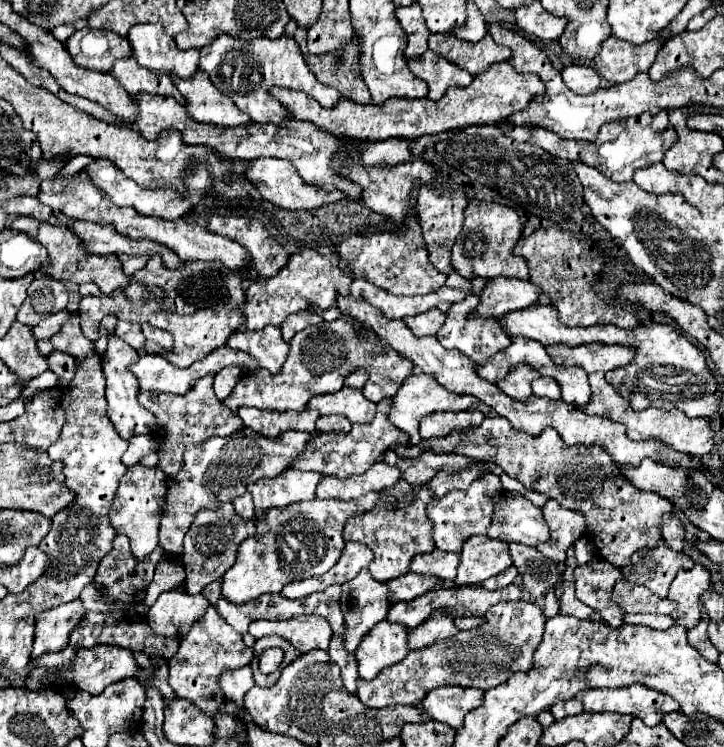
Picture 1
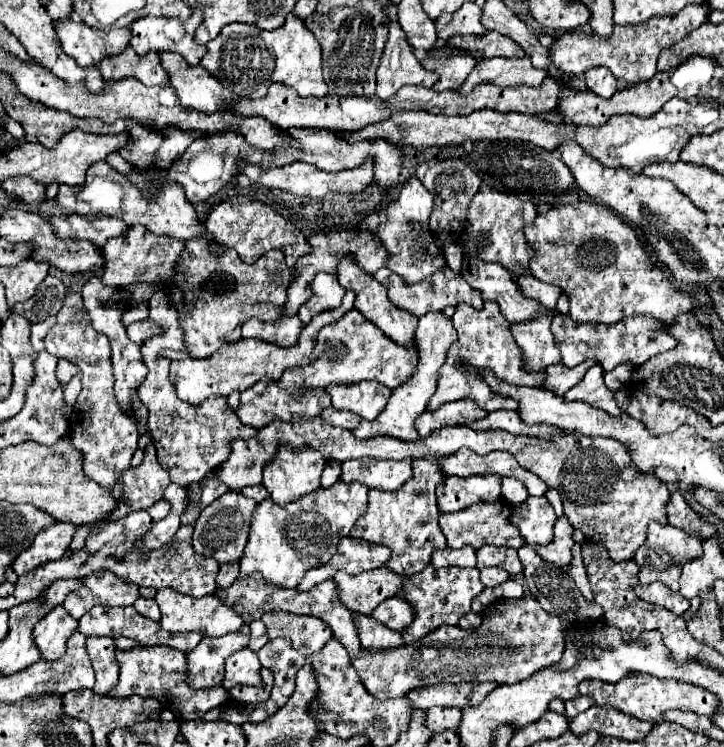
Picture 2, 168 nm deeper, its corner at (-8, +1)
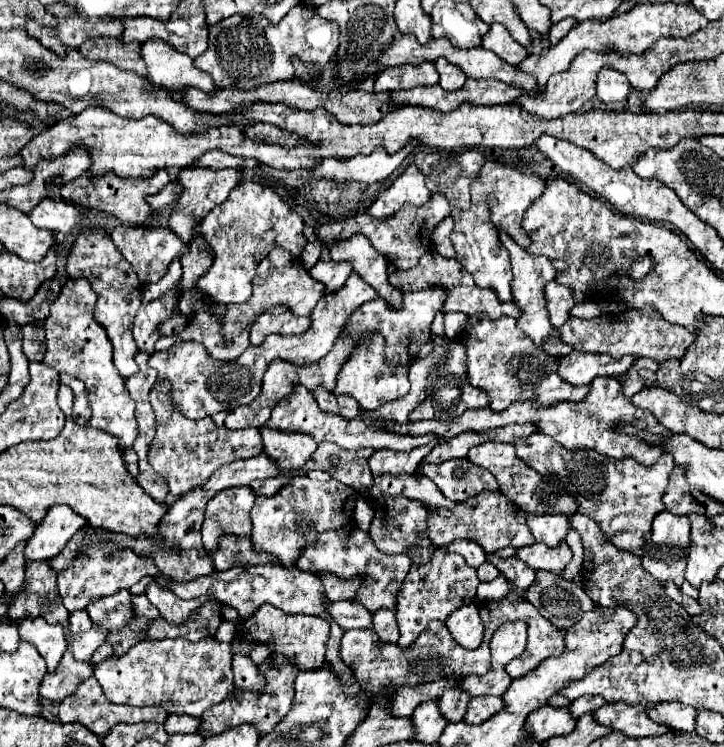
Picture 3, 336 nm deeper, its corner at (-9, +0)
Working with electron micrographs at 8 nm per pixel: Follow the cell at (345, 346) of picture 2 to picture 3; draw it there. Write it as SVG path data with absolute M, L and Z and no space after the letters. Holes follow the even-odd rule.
M441 286L435 288L425 288L421 292L405 292L405 304L401 308L391 308L385 300L377 298L371 302L365 302L357 312L353 312L349 324L345 326L343 334L351 334L355 344L363 342L363 336L367 334L367 330L379 330L385 336L385 348L387 348L387 362L397 364L397 362L405 362L409 364L413 358L417 356L419 348L427 342L429 332L431 332L431 322L435 318L435 314L441 310L441 304L445 302L447 290Z

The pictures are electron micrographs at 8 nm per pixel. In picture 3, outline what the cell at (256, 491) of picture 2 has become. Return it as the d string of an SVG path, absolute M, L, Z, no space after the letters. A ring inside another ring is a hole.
M281 476L277 478L267 478L267 480L253 480L251 488L257 496L273 496L279 488L287 486L291 480L281 480Z

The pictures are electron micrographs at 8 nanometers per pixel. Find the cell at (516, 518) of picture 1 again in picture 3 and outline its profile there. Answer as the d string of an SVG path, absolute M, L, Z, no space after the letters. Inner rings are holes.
M527 514L527 526L537 542L543 542L547 546L559 546L565 536L569 534L571 526L565 516L533 516Z

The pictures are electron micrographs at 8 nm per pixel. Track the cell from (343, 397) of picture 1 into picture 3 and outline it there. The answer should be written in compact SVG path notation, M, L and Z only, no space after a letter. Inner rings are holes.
M367 332L367 338L355 348L355 352L349 356L345 366L341 368L337 376L335 394L349 394L353 396L363 410L377 410L385 402L391 402L395 398L401 398L409 392L409 380L407 380L407 364L395 364L391 366L385 360L385 338L381 338L379 332Z

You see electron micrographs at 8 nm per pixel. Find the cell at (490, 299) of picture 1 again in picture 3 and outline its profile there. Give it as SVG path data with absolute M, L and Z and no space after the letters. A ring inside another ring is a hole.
M553 280L545 286L545 298L547 298L547 310L549 310L551 324L559 328L561 324L565 324L565 320L569 320L571 308L577 304L573 300L573 290Z

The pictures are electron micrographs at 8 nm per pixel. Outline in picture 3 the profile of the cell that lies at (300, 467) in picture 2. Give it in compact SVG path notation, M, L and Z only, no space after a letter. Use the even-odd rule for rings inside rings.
M263 426L261 436L265 442L265 454L279 464L281 476L285 478L291 478L291 468L303 468L317 448L317 442L303 432L277 432Z

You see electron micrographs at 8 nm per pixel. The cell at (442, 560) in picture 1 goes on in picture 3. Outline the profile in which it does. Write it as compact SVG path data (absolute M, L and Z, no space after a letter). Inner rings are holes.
M453 540L453 544L447 544L445 548L447 548L447 552L461 554L465 558L465 562L473 568L479 568L487 560L485 550L473 540Z

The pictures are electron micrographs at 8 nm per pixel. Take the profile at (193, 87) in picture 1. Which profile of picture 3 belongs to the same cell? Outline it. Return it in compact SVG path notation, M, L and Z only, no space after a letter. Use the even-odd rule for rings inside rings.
M147 40L141 44L141 58L147 66L147 80L163 88L195 86L203 92L213 92L215 84L209 74L193 66L193 60L175 48L169 48L163 40Z

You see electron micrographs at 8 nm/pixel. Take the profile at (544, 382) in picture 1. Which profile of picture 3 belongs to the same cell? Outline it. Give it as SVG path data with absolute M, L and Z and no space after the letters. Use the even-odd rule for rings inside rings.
M571 352L569 356L561 358L559 376L563 380L567 380L569 384L575 384L575 386L577 384L589 384L597 376L617 376L617 374L627 372L635 364L635 360L637 360L637 356L623 356L621 360L613 360L611 356L601 356L601 354L589 356L589 352Z

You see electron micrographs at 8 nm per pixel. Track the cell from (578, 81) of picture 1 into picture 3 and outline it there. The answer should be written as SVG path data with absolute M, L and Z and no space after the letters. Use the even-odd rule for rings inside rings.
M603 68L597 76L597 98L603 102L619 102L625 100L631 92L629 80L613 68Z

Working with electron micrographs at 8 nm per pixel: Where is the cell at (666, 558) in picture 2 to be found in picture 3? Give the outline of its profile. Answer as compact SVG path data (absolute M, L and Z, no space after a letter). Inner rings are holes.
M663 510L655 516L653 520L653 534L651 540L643 548L643 568L659 582L675 582L677 586L683 584L683 574L685 574L685 560L687 560L687 550L689 550L689 518L687 516L675 516L669 510Z

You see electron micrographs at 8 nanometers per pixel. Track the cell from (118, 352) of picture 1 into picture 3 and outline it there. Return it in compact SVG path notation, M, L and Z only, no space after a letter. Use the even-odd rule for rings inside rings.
M83 228L77 234L67 258L67 274L69 278L89 280L91 288L97 292L95 320L105 328L113 344L113 362L123 378L135 374L139 366L133 360L133 356L137 354L137 344L133 340L131 326L135 312L141 306L143 288L141 284L137 284L137 276L133 276L133 268L129 268L129 262L117 252L115 244L111 242L109 234L103 228Z

